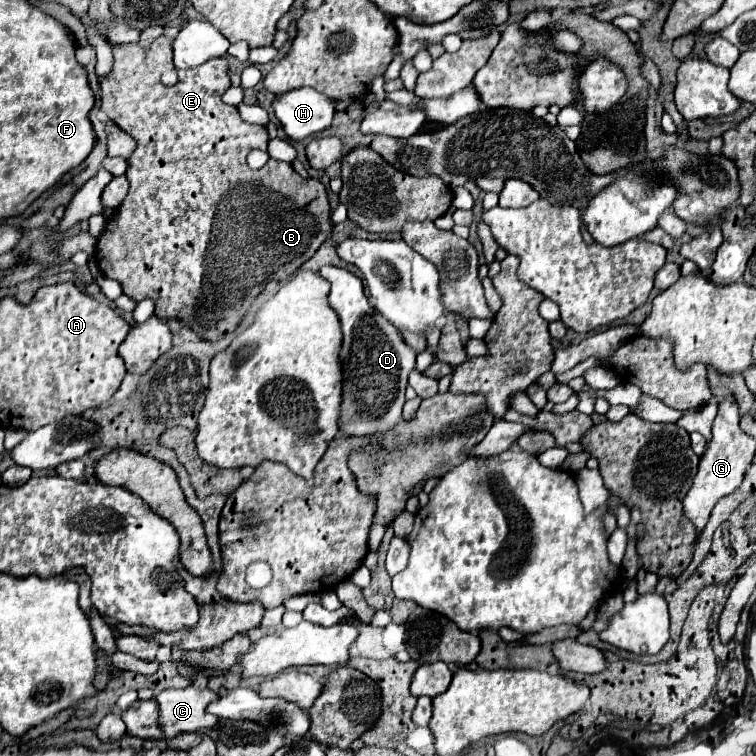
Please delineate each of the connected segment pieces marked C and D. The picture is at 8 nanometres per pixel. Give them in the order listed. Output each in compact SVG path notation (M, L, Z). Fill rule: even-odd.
M169 688L157 694L157 704L161 710L161 726L165 738L173 738L183 732L201 732L213 728L219 718L207 712L209 702L215 702L217 694L209 688Z
M323 266L319 274L331 284L329 306L339 314L343 330L343 344L339 354L343 368L339 430L345 436L393 432L401 420L407 376L415 368L415 352L403 342L397 330L367 302L363 284L355 274L337 266Z

